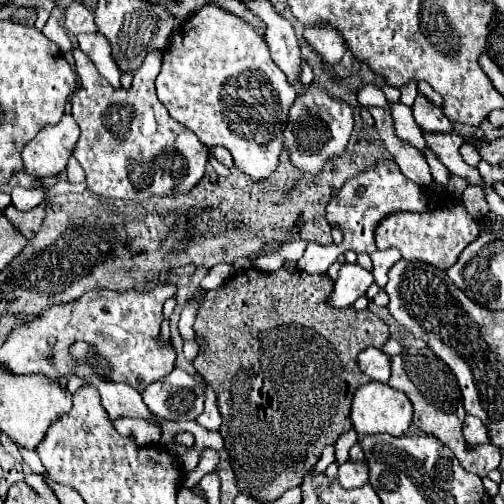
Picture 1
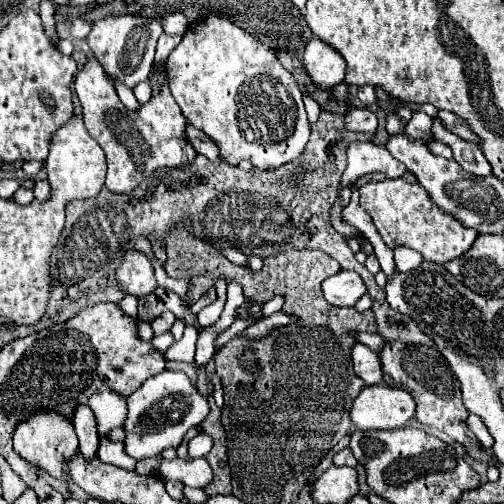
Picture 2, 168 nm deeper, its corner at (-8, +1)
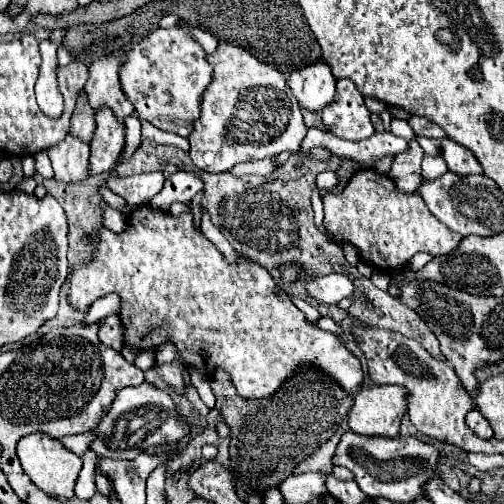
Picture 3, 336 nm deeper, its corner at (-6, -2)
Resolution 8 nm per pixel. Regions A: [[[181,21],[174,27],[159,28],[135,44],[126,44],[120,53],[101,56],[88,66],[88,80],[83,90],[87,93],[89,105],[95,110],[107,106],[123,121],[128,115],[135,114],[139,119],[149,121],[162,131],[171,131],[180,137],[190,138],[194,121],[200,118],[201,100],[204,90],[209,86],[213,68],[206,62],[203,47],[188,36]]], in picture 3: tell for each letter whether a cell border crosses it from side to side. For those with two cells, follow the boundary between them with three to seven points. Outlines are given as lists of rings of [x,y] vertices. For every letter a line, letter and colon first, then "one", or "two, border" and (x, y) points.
A: two, border (131, 44), (118, 69), (118, 78), (122, 93), (133, 106), (135, 113)

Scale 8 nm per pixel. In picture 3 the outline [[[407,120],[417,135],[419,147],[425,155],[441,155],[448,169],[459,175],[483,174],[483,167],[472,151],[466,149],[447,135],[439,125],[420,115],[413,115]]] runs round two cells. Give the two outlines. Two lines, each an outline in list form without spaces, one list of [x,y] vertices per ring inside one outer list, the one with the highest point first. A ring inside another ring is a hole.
[[[413,115],[407,120],[409,126],[414,130],[417,136],[430,137],[434,139],[445,139],[447,135],[439,125],[430,122],[429,119],[420,115]]]
[[[417,136],[417,140],[425,155],[444,157],[450,171],[459,175],[483,174],[483,167],[474,153],[453,139]]]

